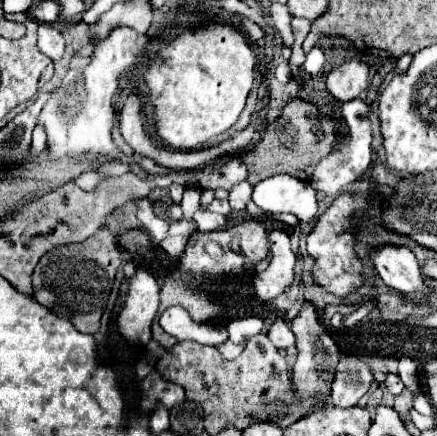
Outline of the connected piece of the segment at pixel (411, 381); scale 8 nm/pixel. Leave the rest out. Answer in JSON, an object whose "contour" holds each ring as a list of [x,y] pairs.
{"contour":[[[401,357],[399,359],[399,377],[405,387],[411,392],[415,392],[418,388],[418,374],[417,374],[417,365],[411,357]]]}

